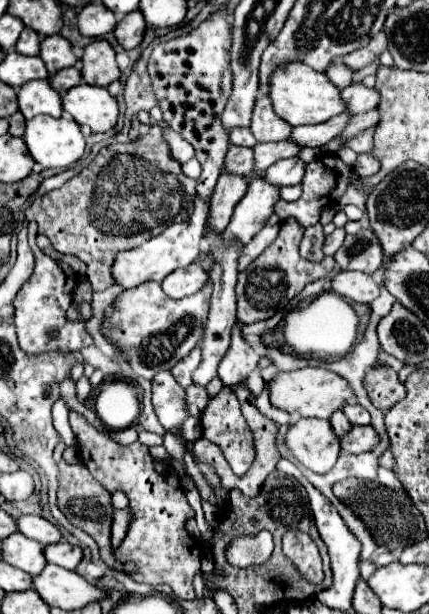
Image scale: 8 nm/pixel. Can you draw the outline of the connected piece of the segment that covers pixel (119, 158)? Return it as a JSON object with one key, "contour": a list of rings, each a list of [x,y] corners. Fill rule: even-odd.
{"contour":[[[153,125],[147,135],[135,141],[103,147],[79,175],[75,175],[63,187],[37,197],[25,209],[25,217],[27,221],[37,221],[39,233],[49,237],[51,245],[59,253],[79,257],[87,265],[87,277],[93,285],[93,291],[103,291],[115,283],[111,277],[111,265],[119,251],[139,247],[143,241],[163,233],[167,225],[179,223],[185,219],[185,215],[191,215],[196,186],[197,181],[183,175],[181,165],[171,157],[169,147],[161,139],[161,127]]]}

